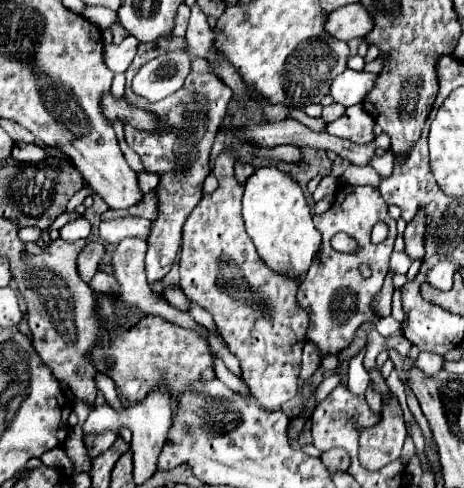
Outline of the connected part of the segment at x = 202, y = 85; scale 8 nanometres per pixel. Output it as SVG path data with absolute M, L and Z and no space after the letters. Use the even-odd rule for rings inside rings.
M138 46L138 54L132 60L130 68L126 70L126 94L124 94L128 102L132 102L134 106L152 110L168 126L164 132L150 134L150 136L134 130L132 126L124 128L124 138L126 138L128 146L142 158L146 172L158 172L162 176L160 184L158 184L160 214L158 214L158 220L152 224L152 234L148 238L148 252L146 252L146 276L148 276L150 286L154 282L162 280L174 264L174 258L176 258L176 252L178 252L180 240L182 240L182 226L184 226L188 214L194 210L194 206L202 198L202 182L210 174L210 170L208 170L210 150L212 150L212 144L216 138L216 130L220 128L220 124L226 116L226 106L232 98L232 90L220 78L216 78L212 74L202 74L202 72L192 72L190 78L194 78L194 82L188 78L186 86L182 86L182 90L174 92L166 100L148 102L148 100L136 96L130 86L132 78L138 72L138 68L142 68L148 60L152 60L156 56L158 56L156 46Z

